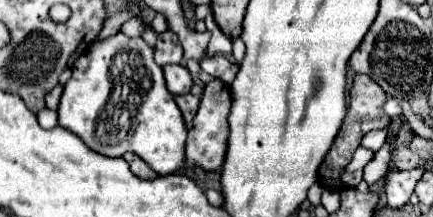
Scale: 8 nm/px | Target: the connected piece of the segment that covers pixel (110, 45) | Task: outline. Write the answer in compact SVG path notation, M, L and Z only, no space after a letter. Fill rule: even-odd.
M124 33L114 37L94 41L86 53L82 53L74 67L72 77L64 85L64 93L58 107L58 121L62 127L72 129L90 149L114 157L116 145L124 145L124 151L140 155L158 175L176 173L184 165L184 143L186 143L186 125L180 115L180 109L174 103L174 97L166 89L164 73L154 61L154 49L144 39L130 39Z

